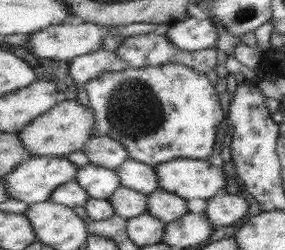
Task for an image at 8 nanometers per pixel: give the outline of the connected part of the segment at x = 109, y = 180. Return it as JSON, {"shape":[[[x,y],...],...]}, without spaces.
{"shape":[[[94,163],[80,167],[76,180],[90,193],[90,197],[98,199],[110,199],[123,186],[118,170]]]}

